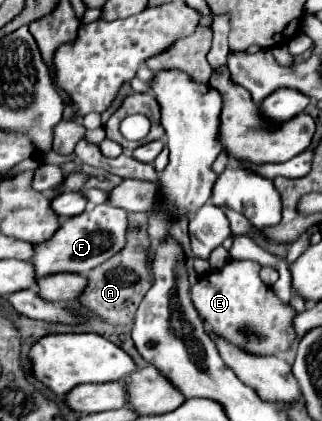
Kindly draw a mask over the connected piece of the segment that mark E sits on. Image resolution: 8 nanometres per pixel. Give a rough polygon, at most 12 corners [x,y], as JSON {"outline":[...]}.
{"outline":[[230,260],[190,288],[206,328],[258,356],[290,352],[296,310]]}

